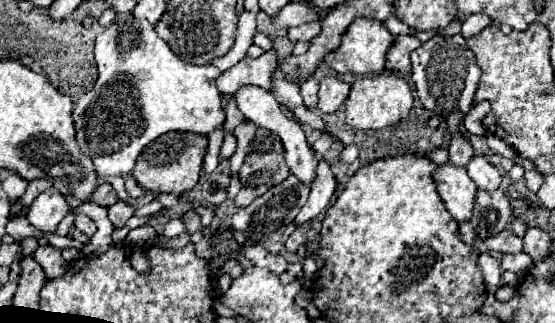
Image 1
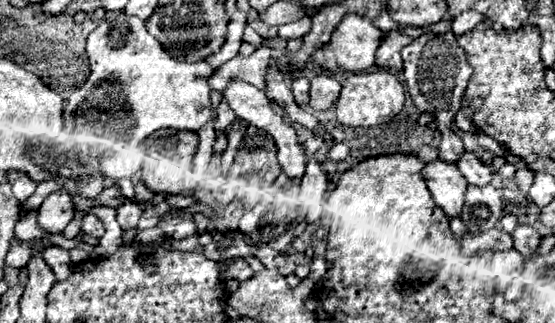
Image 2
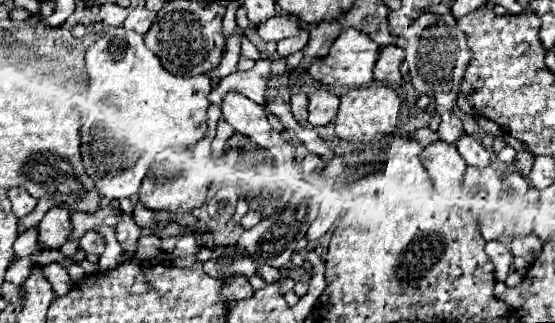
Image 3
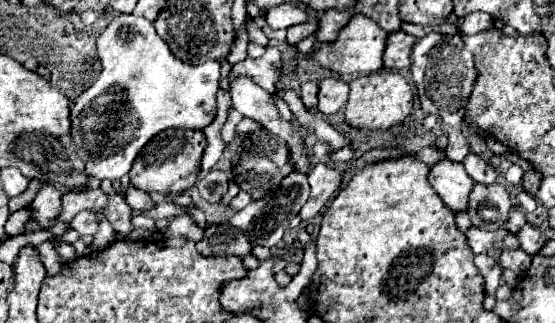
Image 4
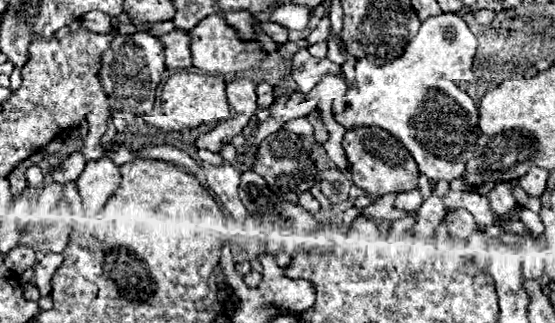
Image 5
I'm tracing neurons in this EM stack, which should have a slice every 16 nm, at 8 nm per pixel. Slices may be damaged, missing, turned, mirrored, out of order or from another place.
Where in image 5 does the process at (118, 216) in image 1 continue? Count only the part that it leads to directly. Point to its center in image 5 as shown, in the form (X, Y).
(430, 214)

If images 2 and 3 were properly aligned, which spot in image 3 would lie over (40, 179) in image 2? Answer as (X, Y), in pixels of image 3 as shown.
(39, 197)

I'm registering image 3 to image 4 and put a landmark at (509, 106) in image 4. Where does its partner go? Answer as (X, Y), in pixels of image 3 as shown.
(501, 86)

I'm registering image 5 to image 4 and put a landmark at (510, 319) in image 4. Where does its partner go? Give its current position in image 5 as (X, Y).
(24, 319)

